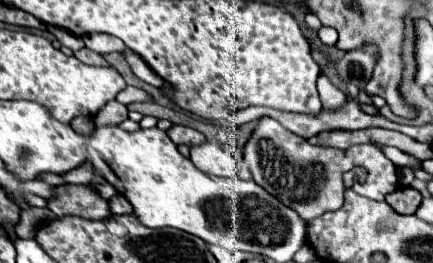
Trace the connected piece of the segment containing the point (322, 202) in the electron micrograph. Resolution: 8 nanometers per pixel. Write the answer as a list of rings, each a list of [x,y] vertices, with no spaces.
[[[261,118],[251,140],[243,148],[243,160],[249,166],[253,180],[275,196],[285,206],[293,208],[303,220],[313,220],[325,212],[341,208],[345,184],[343,174],[361,166],[367,176],[361,182],[355,182],[353,190],[371,200],[385,200],[387,194],[399,188],[397,166],[373,144],[357,144],[347,150],[311,146],[305,138],[289,132],[273,118]]]

